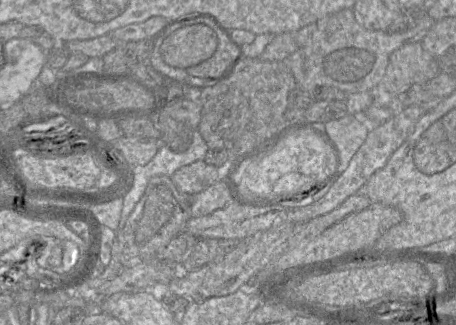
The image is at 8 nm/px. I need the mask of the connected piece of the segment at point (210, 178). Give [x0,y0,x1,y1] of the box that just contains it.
[171,160,226,195]

